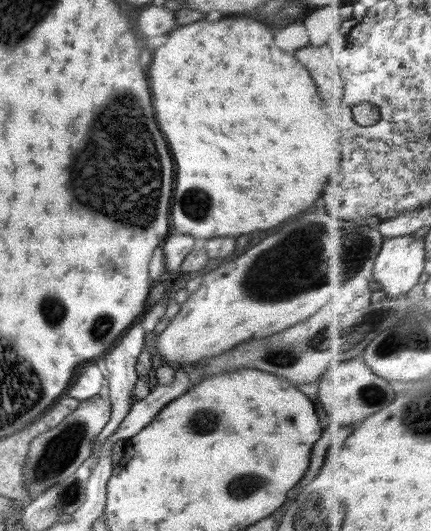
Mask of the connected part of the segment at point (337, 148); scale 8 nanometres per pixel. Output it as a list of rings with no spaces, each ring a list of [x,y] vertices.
[[[235,16],[221,21],[195,21],[191,25],[183,25],[171,31],[169,39],[165,45],[157,47],[153,53],[153,63],[149,67],[149,79],[151,79],[151,95],[153,95],[153,107],[155,107],[155,119],[157,125],[163,133],[163,137],[169,143],[171,155],[175,159],[175,197],[173,197],[173,211],[171,211],[171,223],[178,233],[190,235],[195,239],[213,237],[239,237],[247,235],[253,231],[263,231],[271,229],[289,217],[299,215],[305,211],[309,205],[315,203],[315,199],[321,195],[327,175],[333,173],[343,173],[343,133],[333,133],[331,129],[325,127],[327,117],[321,109],[321,99],[317,93],[317,87],[307,73],[307,69],[289,53],[281,51],[275,41],[271,31],[249,17]]]

